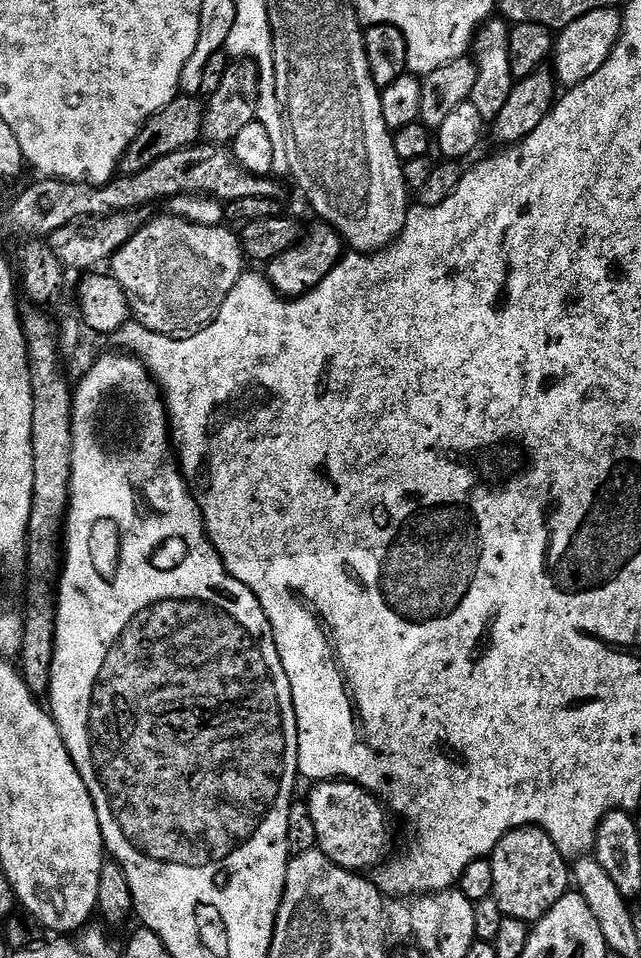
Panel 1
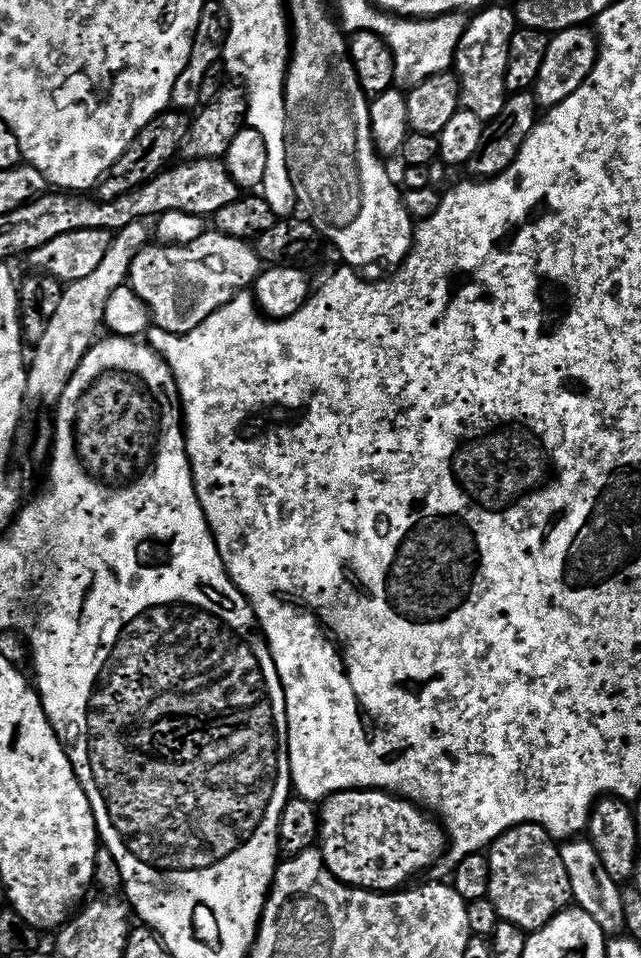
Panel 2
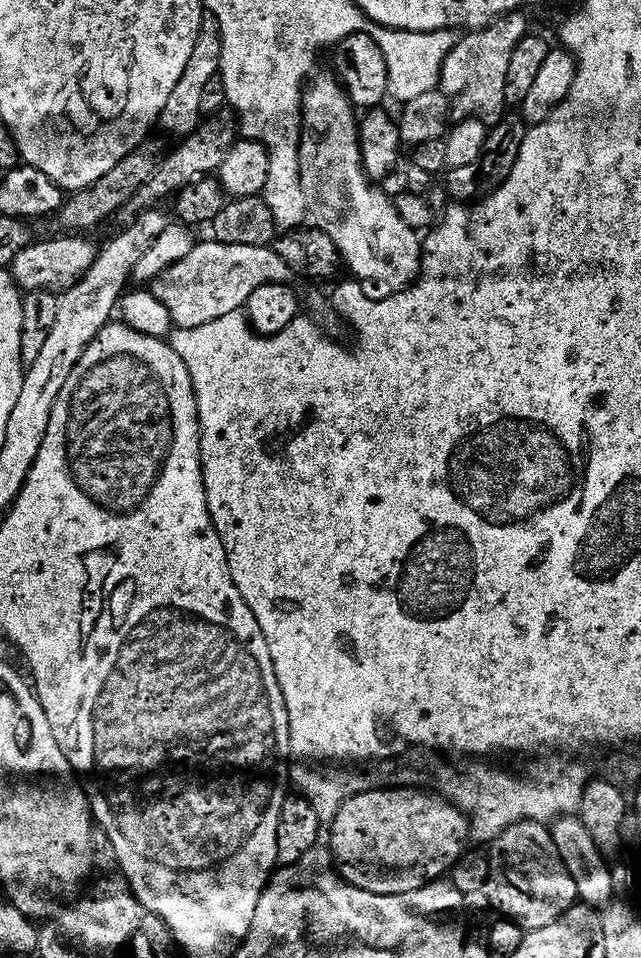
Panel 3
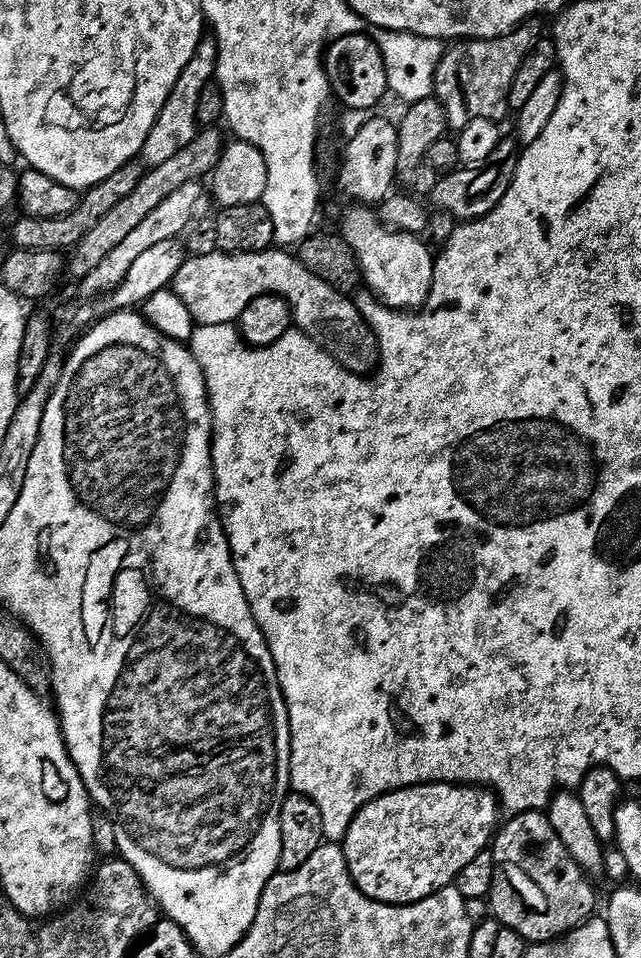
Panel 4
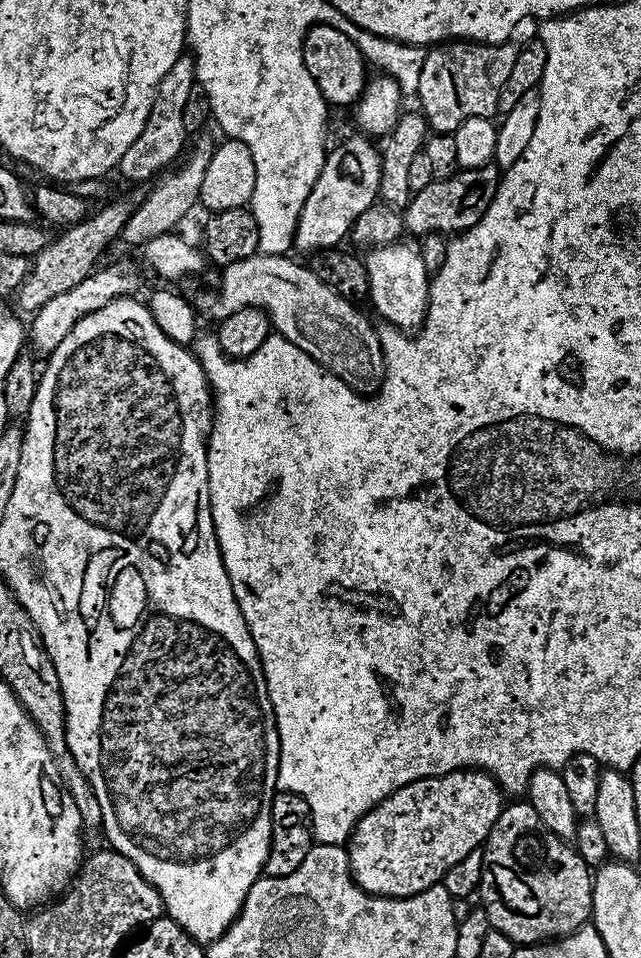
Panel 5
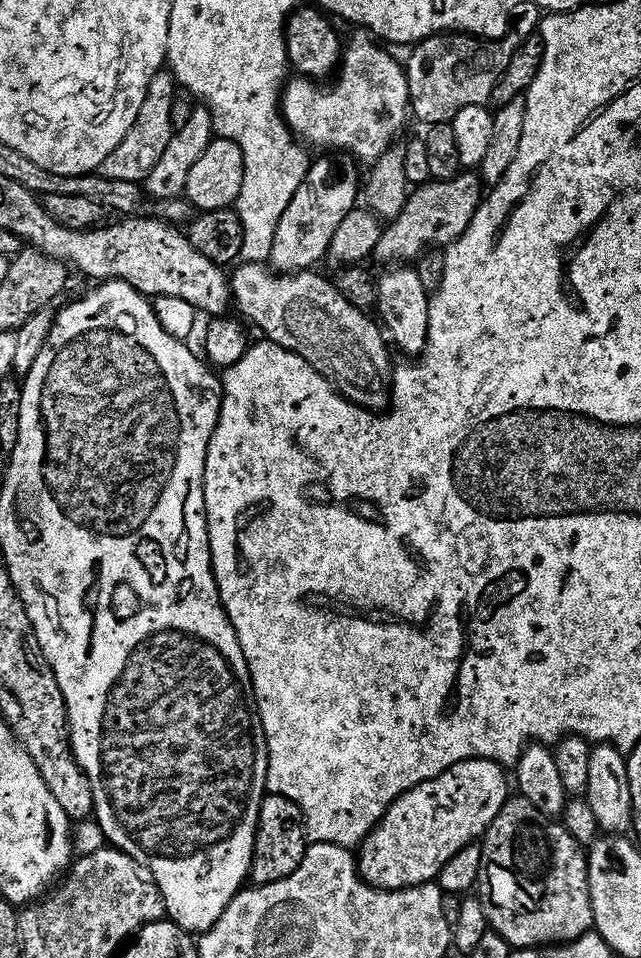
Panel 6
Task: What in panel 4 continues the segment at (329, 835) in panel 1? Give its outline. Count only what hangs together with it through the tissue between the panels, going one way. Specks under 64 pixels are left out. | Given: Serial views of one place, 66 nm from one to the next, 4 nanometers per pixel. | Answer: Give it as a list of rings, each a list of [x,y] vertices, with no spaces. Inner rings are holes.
[[[416,784],[412,788],[385,792],[377,800],[357,807],[342,833],[344,861],[356,889],[383,904],[413,904],[451,885],[456,875],[478,855],[476,792],[469,784]]]

